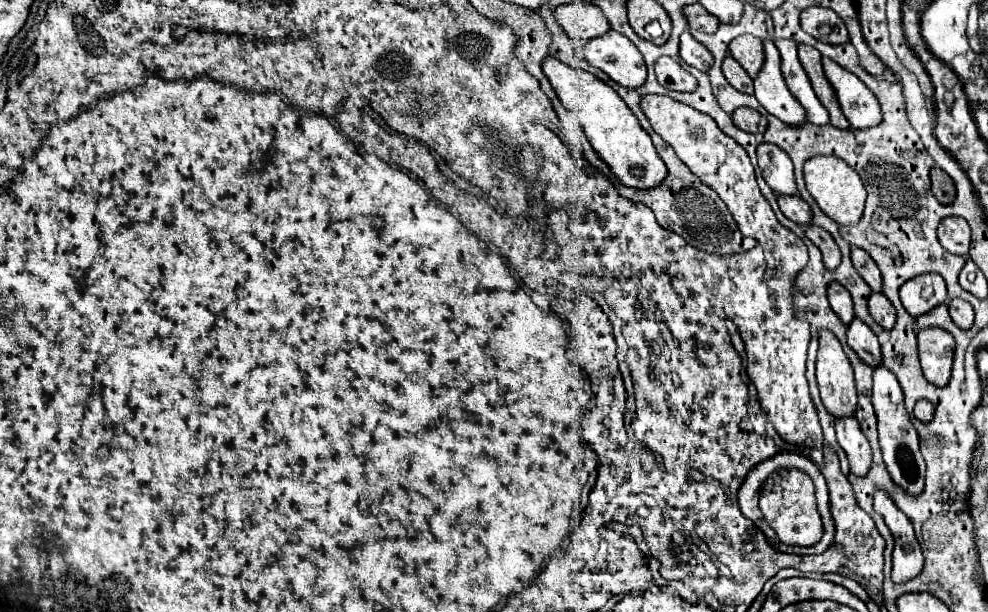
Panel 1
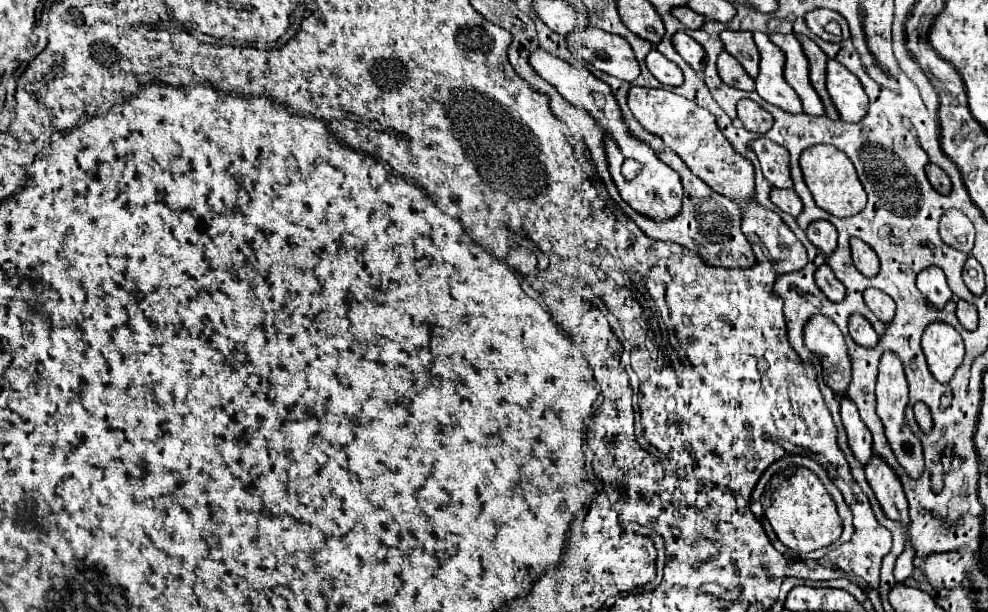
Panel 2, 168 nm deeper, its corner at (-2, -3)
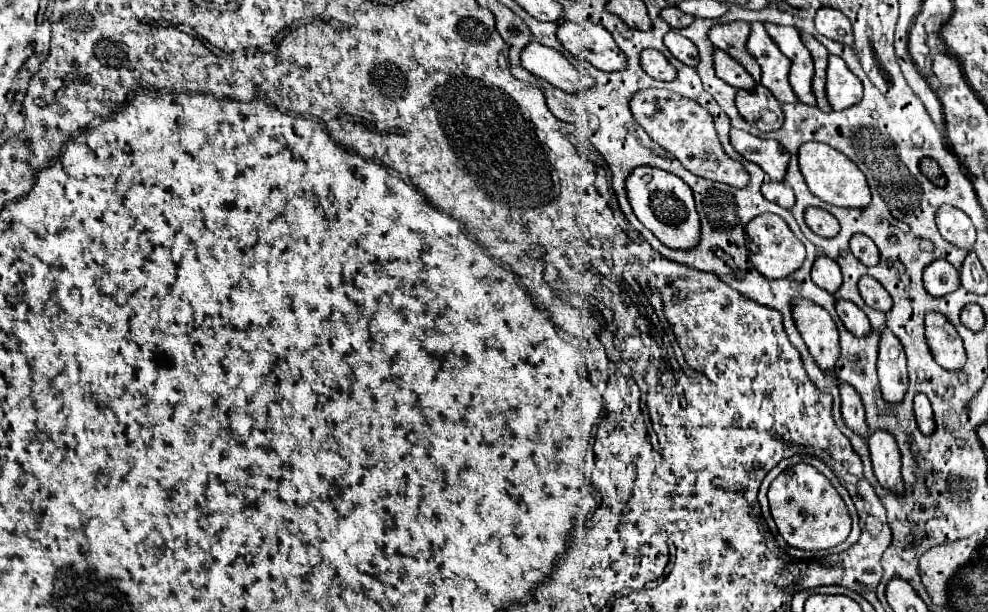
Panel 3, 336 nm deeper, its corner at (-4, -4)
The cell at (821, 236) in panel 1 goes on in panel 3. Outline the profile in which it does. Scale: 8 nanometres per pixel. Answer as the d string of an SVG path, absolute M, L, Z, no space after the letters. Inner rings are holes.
M807 208L807 214L805 214L805 222L807 226L823 236L823 238L833 238L839 234L839 222L833 214L829 214L827 210L821 210L821 208Z

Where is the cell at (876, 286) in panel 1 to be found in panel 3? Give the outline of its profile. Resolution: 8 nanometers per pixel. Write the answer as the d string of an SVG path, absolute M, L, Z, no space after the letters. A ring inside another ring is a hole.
M855 234L851 238L851 252L865 266L877 266L877 262L879 262L879 250L877 250L875 242L869 236Z

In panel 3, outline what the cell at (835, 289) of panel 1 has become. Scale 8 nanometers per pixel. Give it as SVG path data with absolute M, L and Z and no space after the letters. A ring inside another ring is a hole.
M819 256L813 264L813 270L811 270L811 278L813 282L827 290L829 294L835 294L839 288L841 288L841 270L839 270L839 264L827 256Z

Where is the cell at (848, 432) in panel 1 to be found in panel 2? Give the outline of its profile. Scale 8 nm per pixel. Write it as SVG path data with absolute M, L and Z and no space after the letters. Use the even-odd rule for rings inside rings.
M843 397L843 401L841 401L841 419L843 419L845 431L849 435L849 447L853 449L853 453L857 455L857 459L861 463L867 463L873 455L871 431L861 421L857 405L849 397Z

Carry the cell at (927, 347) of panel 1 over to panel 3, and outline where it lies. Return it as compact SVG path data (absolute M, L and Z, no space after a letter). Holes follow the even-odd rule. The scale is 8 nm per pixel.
M929 312L925 316L925 336L933 360L945 370L961 370L965 366L967 354L963 348L963 340L957 330L945 320L945 316L937 312Z

